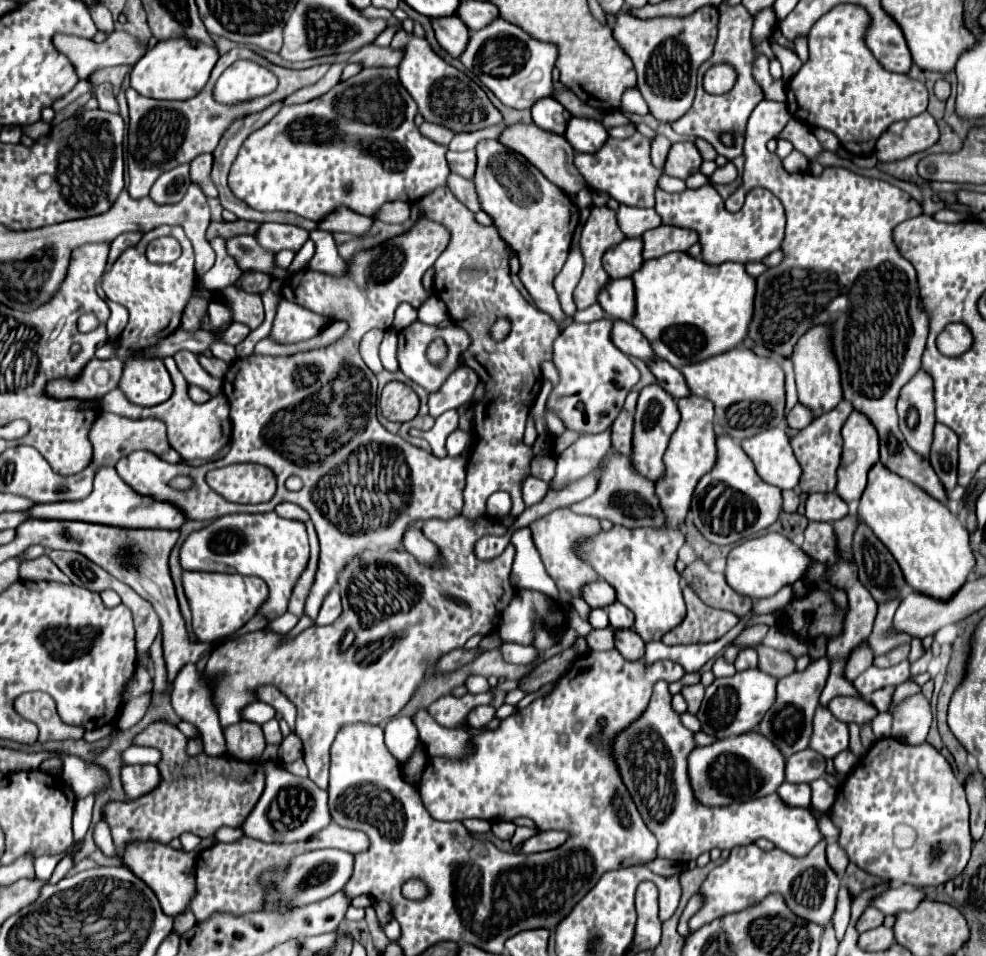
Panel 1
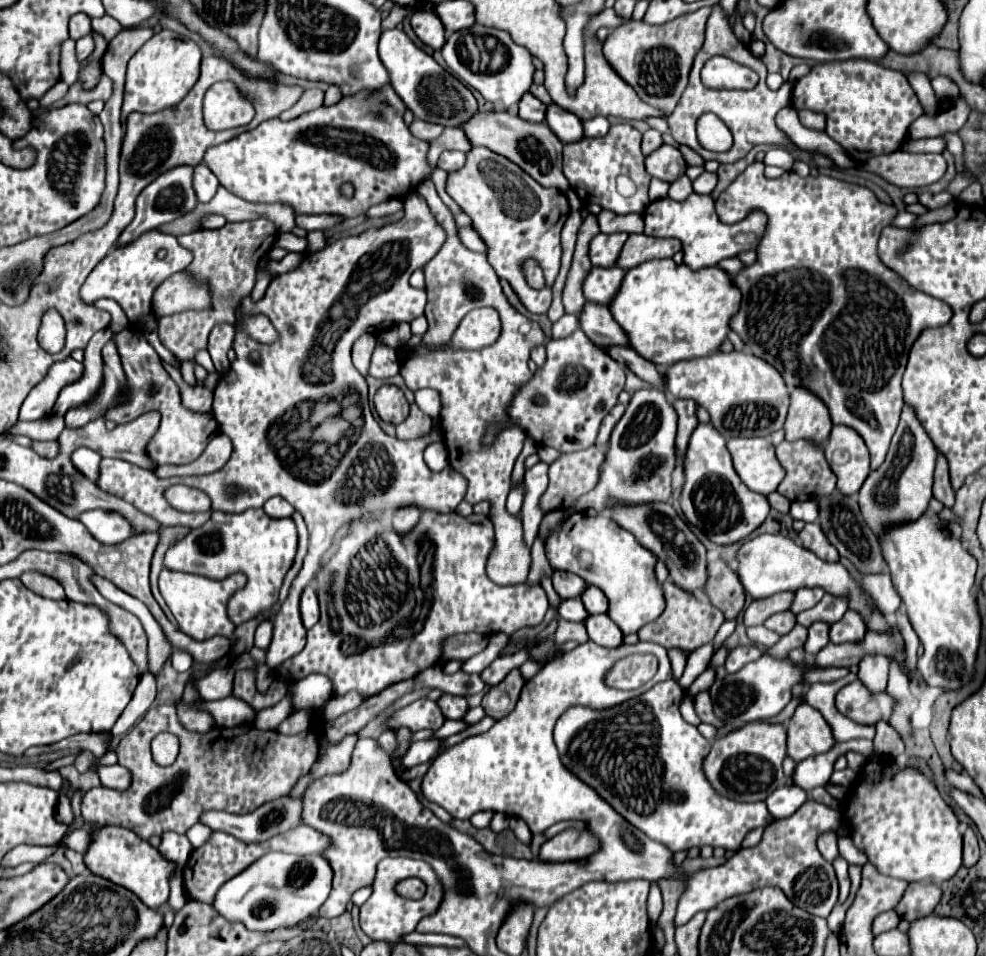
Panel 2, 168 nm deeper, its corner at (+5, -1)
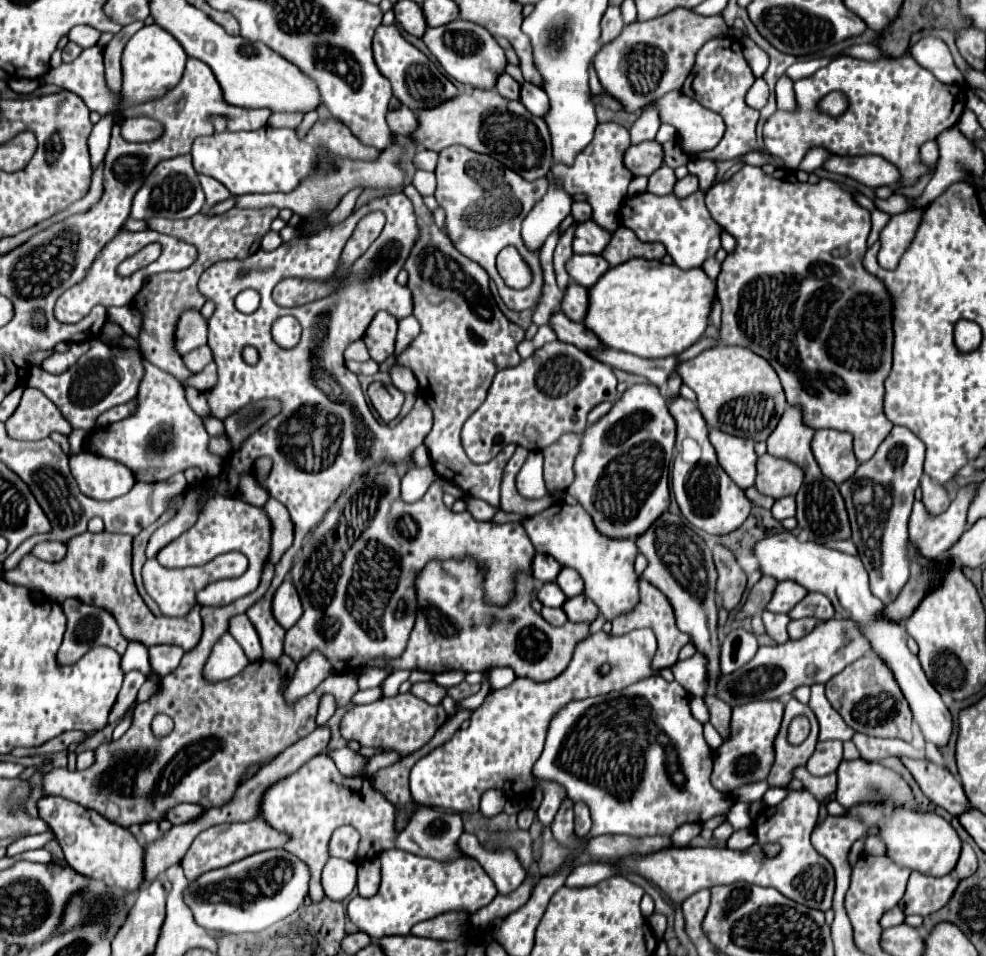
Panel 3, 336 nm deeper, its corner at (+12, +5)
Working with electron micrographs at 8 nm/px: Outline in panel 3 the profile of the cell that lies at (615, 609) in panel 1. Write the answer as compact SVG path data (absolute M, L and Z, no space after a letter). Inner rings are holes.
M562 567L560 569L560 573L556 577L556 583L564 591L566 597L576 597L576 595L584 593L584 589L582 589L584 583L580 581L580 575L574 569L570 569L570 567Z

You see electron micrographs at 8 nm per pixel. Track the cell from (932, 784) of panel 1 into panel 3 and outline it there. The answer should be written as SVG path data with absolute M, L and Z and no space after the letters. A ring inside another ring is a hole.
M894 809L890 815L886 815L886 823L880 825L880 839L888 845L888 857L898 865L934 877L948 875L956 867L962 849L960 837L946 819L914 809Z

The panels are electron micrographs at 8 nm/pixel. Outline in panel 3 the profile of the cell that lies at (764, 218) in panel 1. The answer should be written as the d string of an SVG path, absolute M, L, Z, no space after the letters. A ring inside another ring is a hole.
M696 191L686 199L678 199L674 195L658 197L652 193L626 197L620 205L620 221L624 227L632 229L640 241L662 243L674 259L674 265L680 269L700 267L704 259L716 255L720 249L720 225L710 217L702 191Z

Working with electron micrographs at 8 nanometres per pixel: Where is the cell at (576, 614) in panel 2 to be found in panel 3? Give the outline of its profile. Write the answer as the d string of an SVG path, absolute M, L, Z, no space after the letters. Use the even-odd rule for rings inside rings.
M544 583L538 589L538 599L546 607L562 607L566 601L566 595L560 591L560 587L556 583Z

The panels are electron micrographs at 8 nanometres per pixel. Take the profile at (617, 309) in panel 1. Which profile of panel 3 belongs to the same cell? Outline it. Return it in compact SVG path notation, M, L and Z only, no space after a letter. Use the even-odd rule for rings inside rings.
M572 255L566 263L568 275L576 283L584 285L586 289L592 287L608 271L608 267L610 265L600 255L596 255L596 257L592 257L592 255Z

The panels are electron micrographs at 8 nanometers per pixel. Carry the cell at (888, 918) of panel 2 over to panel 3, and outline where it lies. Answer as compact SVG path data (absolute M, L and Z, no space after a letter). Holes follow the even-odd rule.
M894 907L894 909L890 909L890 911L886 911L884 913L884 917L882 917L882 927L884 929L888 929L888 927L894 927L894 925L900 925L900 923L904 923L904 913L902 913L902 909L900 907Z

